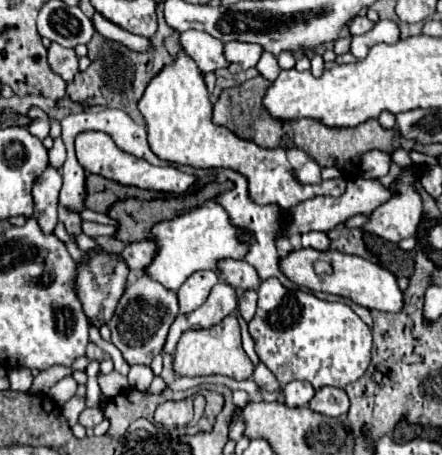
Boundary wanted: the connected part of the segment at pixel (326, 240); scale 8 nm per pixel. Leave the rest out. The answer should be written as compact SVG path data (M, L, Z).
M322 231L304 233L302 235L302 247L312 247L312 249L328 251L330 249L330 237L328 237L328 233L322 233Z

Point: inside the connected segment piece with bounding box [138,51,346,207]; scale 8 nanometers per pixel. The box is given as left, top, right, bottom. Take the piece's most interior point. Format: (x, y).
(178, 115)

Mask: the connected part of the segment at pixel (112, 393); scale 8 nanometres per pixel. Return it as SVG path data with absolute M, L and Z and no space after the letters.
M112 371L110 375L98 373L98 385L106 397L116 397L118 393L122 393L124 389L130 387L128 379L124 375L120 375L118 371Z

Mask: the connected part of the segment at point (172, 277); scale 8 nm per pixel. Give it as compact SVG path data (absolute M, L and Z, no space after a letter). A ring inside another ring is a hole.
M214 201L204 203L194 213L184 213L170 221L160 221L152 227L152 235L158 245L158 253L144 269L144 273L170 291L176 291L194 271L214 271L220 259L242 259L246 255L246 245L238 241L238 229L230 225L226 211Z

